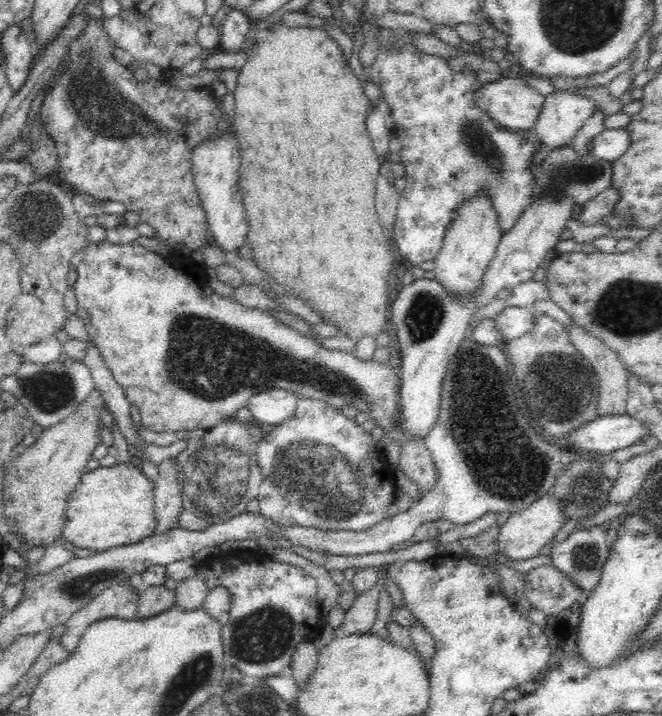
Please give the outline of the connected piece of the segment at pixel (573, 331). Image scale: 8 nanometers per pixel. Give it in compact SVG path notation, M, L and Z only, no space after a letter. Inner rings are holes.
M574 323L565 328L574 348L586 358L587 362L592 364L592 368L597 374L599 388L597 415L627 414L628 381L626 381L626 369L618 359L618 356L610 348L607 348L606 344L602 343L602 340L598 340L598 338L591 335L582 326Z

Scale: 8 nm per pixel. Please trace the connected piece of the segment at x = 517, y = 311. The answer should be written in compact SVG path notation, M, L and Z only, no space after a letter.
M510 306L504 308L496 318L496 329L501 332L502 338L506 344L524 336L526 333L534 329L535 317L529 308L519 308L518 306Z

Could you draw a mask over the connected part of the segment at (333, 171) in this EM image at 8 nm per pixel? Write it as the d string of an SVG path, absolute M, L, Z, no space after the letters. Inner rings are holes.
M274 23L259 35L256 45L246 58L246 64L238 70L238 85L233 92L235 96L234 126L230 129L236 132L240 148L242 148L242 168L240 168L240 194L242 204L246 208L246 218L249 224L246 242L252 248L254 264L268 281L273 281L276 286L286 290L286 294L304 301L305 305L316 308L328 325L338 327L339 335L345 334L352 341L359 341L364 336L375 338L385 331L388 322L388 281L390 276L399 267L394 253L390 250L390 239L380 223L378 211L374 206L374 186L381 165L378 155L374 151L372 137L364 126L370 100L364 95L364 84L356 78L354 71L346 63L340 45L322 28L294 26L290 28L285 24Z

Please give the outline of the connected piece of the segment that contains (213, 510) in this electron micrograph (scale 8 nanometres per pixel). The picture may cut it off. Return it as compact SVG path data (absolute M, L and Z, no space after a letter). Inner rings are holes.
M222 420L214 427L205 430L205 434L187 441L187 446L175 457L178 465L178 480L181 486L183 508L190 510L200 518L212 522L226 521L237 513L241 513L249 500L257 498L262 473L256 458L257 432L240 422Z

